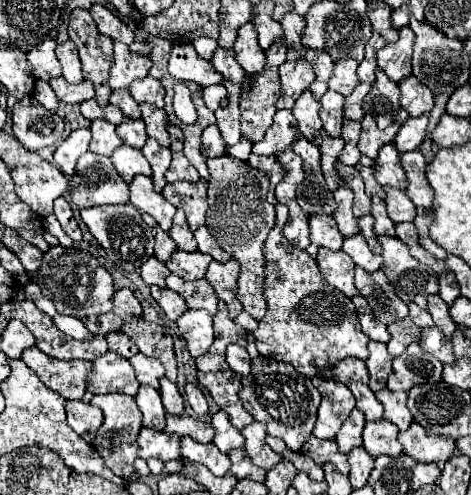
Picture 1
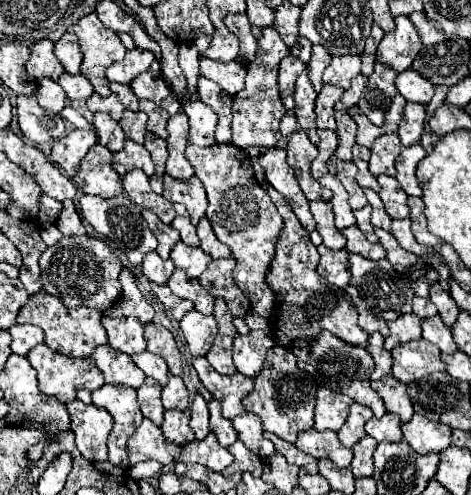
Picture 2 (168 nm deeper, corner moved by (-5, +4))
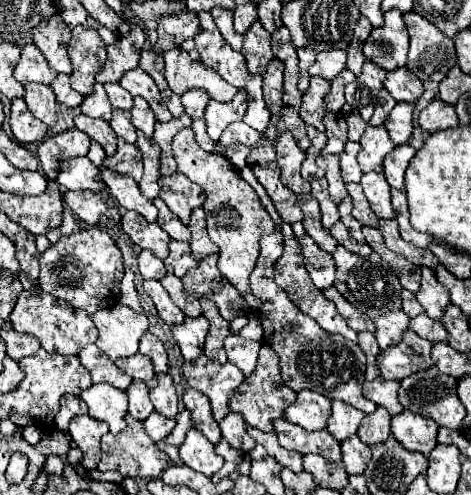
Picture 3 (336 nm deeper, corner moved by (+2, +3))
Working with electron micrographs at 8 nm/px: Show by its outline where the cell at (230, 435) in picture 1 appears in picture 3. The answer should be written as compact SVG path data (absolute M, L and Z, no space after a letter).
M188 387L184 391L184 395L182 395L182 403L190 411L194 427L198 431L202 431L210 443L216 445L222 439L222 433L218 429L218 423L210 415L210 401L208 401L208 397L204 393Z

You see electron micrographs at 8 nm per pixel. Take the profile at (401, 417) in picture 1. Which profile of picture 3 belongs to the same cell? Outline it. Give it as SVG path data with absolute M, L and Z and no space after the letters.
M376 377L374 381L364 383L362 393L376 405L386 407L390 415L398 415L402 411L402 405L398 403L398 381L386 381L382 377Z

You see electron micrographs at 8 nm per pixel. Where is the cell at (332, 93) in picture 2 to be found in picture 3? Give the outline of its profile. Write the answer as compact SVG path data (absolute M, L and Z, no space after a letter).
M310 77L310 87L302 95L302 107L300 107L300 117L306 125L312 125L320 131L324 131L324 95L328 93L330 83L320 77Z

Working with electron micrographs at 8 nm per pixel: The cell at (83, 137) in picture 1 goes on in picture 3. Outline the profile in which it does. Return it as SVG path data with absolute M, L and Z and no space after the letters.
M68 129L64 133L48 137L38 147L38 161L48 179L56 179L60 173L60 163L72 157L82 157L88 153L90 137L78 129Z

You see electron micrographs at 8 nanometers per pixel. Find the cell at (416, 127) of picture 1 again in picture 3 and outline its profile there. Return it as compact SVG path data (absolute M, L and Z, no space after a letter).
M396 103L396 107L390 111L390 115L384 123L384 127L390 133L390 139L396 145L408 143L408 139L412 135L412 111L414 111L412 103Z

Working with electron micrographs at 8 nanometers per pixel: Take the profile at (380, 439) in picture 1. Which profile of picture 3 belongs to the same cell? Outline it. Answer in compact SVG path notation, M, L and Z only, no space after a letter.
M378 407L374 413L364 415L358 429L358 437L366 445L380 443L390 437L390 413L386 411L386 407Z

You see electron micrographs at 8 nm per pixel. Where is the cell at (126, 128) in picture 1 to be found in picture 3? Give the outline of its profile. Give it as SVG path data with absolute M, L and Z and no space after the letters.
M116 109L112 115L112 121L110 121L110 127L126 143L136 143L136 127L130 123L130 111Z

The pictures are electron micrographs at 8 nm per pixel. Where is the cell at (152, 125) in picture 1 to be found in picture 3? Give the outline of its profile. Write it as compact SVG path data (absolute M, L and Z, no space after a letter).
M134 97L134 107L132 107L132 125L140 129L144 135L152 137L154 135L154 125L156 117L150 109L150 105L142 97Z

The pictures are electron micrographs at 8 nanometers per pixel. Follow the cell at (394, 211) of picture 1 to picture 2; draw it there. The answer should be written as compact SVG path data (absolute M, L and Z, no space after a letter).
M379 176L377 182L381 184L381 200L385 204L385 210L391 218L409 218L409 210L407 210L407 194L405 190L399 186L399 182L391 176Z

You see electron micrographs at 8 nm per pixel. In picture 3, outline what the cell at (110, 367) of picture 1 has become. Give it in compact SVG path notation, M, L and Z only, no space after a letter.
M96 345L84 347L84 351L80 351L78 357L80 363L90 371L92 383L108 383L118 389L128 389L128 385L132 383L132 379L128 379L128 375L124 375L114 365L114 361L108 355L104 355Z

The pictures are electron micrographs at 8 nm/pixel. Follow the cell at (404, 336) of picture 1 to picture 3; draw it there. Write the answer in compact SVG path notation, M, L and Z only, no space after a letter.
M392 311L388 315L376 317L374 319L374 325L376 325L374 337L376 337L380 349L384 351L386 347L400 343L402 333L408 329L408 323L410 323L410 317L404 311Z

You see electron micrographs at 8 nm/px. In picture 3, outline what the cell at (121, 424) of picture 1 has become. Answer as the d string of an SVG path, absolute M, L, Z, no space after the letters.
M98 383L80 395L80 399L88 405L88 415L108 423L110 433L120 433L126 427L124 415L128 413L128 397L126 391L120 391L112 385Z

